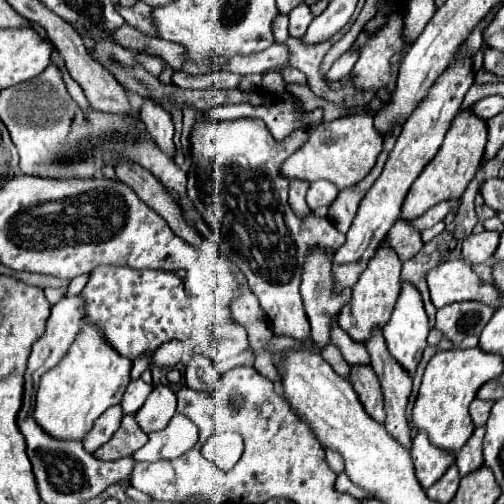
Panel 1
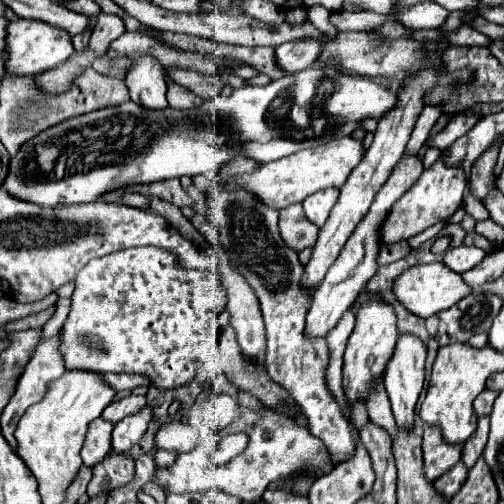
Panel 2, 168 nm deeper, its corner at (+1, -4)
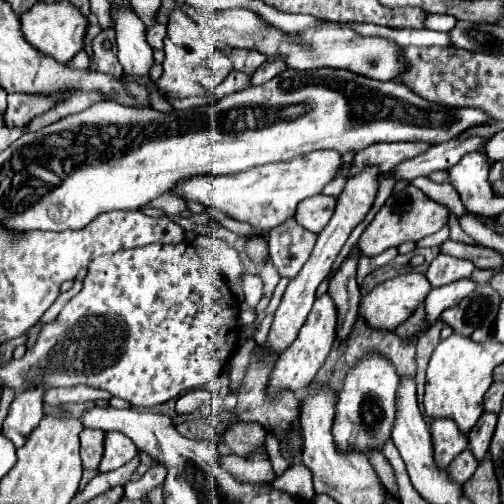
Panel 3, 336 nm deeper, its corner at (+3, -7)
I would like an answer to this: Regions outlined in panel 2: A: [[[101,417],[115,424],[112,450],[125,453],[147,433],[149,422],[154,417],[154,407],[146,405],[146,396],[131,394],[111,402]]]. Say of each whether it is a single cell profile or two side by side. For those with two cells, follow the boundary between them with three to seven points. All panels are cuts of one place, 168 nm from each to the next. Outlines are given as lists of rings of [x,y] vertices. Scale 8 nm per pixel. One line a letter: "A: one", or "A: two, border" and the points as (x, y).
A: two, border (145, 403), (137, 412), (121, 418), (115, 424)

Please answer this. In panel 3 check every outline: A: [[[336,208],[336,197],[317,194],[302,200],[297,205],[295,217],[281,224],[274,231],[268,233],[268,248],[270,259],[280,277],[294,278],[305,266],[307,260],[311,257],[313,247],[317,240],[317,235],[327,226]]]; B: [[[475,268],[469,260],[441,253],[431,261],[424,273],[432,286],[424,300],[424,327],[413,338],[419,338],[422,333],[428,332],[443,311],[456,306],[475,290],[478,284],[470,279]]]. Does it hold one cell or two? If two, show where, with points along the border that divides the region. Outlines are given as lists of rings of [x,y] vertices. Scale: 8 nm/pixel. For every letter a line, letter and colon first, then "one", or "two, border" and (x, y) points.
A: two, border (293, 219), (305, 228), (316, 235)
B: two, border (469, 278), (456, 279), (448, 284), (432, 288)

